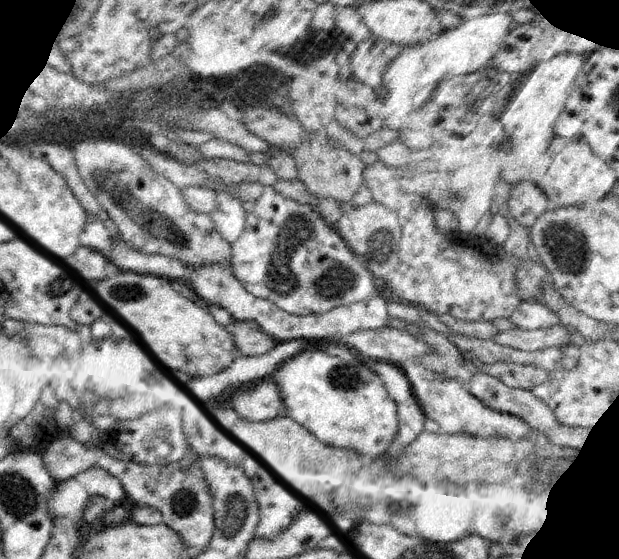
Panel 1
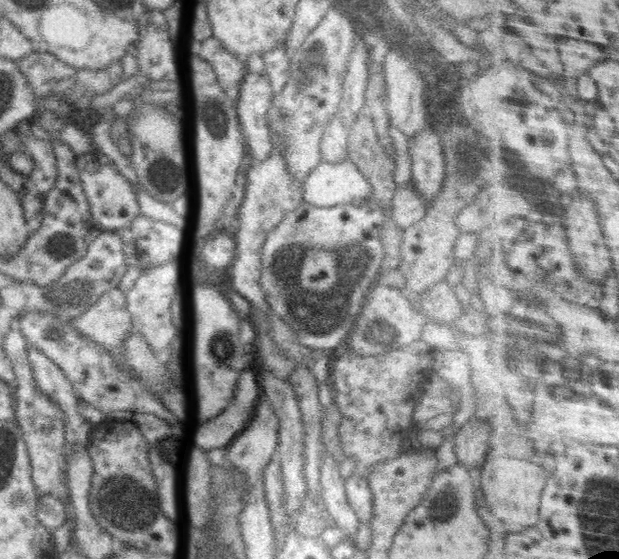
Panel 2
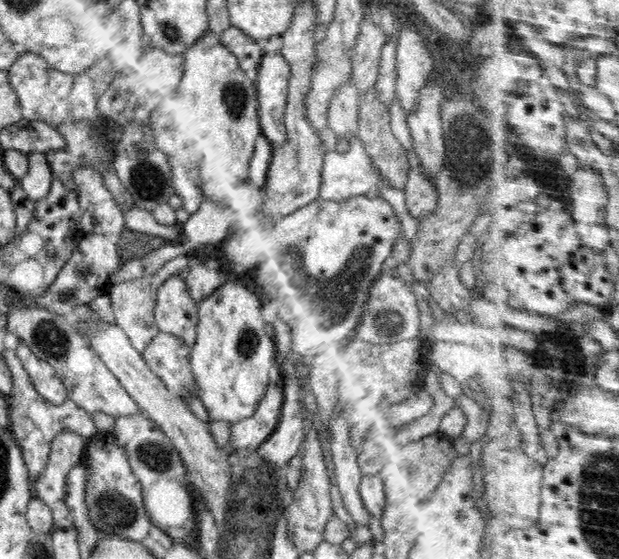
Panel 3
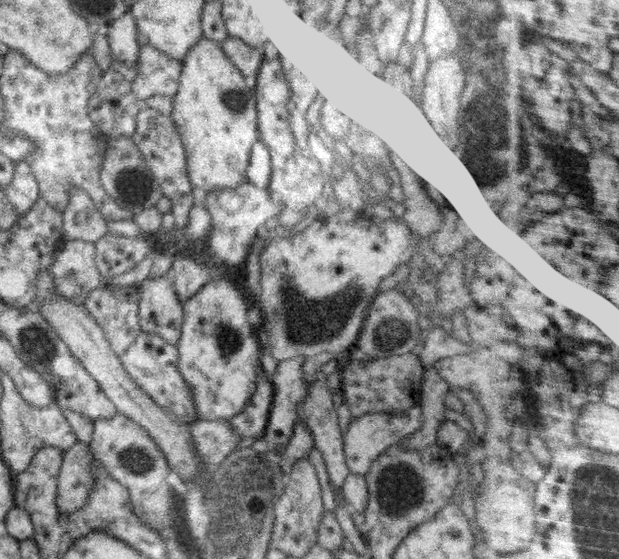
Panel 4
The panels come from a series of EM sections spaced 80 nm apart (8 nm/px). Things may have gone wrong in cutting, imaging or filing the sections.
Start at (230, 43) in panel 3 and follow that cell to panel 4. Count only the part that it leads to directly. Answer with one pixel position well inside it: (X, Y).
(248, 60)

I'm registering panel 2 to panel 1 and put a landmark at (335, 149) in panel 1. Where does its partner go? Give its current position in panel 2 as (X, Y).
(440, 257)

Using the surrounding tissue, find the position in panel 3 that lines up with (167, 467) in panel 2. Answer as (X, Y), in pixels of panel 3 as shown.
(150, 474)

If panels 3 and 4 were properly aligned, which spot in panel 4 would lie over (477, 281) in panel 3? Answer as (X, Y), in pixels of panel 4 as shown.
(474, 297)

